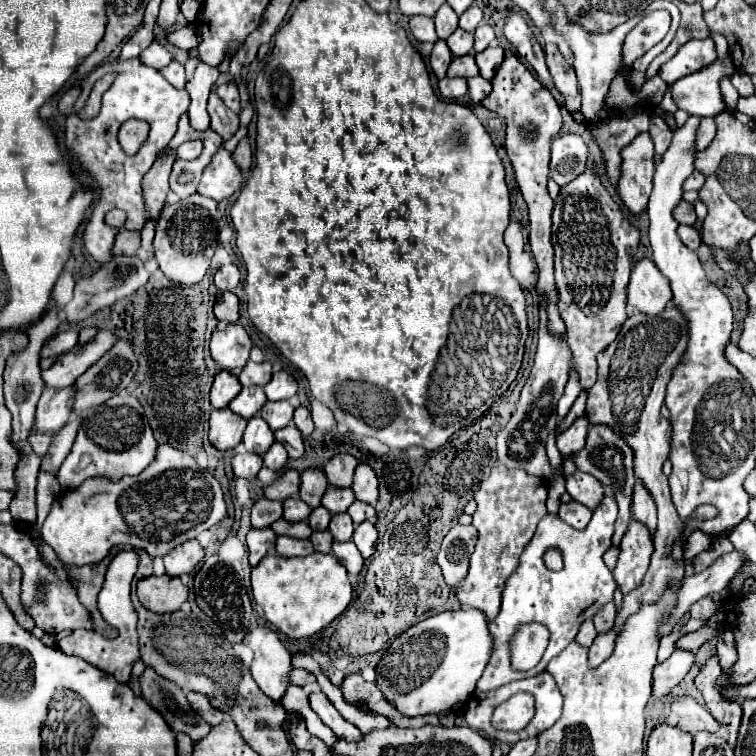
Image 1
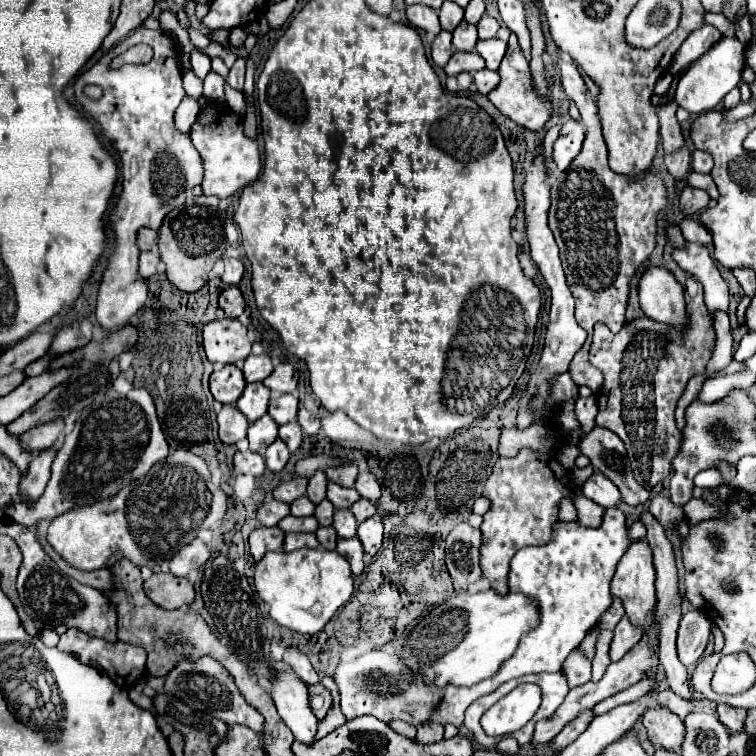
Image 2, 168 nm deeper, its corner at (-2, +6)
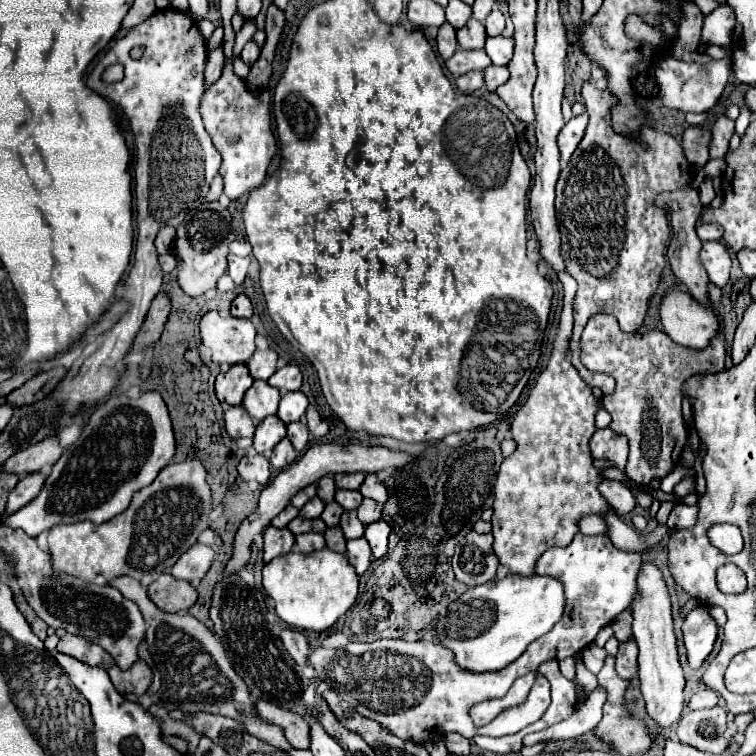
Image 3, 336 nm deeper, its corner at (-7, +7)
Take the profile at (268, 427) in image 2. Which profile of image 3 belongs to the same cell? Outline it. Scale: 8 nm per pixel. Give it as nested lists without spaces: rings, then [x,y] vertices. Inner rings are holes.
[[[265,417],[255,431],[255,441],[253,441],[253,449],[257,453],[269,453],[281,439],[285,437],[285,423],[277,417]]]

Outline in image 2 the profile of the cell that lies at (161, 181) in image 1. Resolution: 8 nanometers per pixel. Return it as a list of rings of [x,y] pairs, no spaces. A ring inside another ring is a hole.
[[[186,96],[186,98],[180,102],[180,106],[178,106],[178,110],[176,110],[176,116],[174,116],[178,130],[190,132],[190,126],[194,124],[194,120],[196,120],[196,116],[198,116],[198,112],[200,112],[198,100],[200,100],[200,96],[198,96],[198,98]]]

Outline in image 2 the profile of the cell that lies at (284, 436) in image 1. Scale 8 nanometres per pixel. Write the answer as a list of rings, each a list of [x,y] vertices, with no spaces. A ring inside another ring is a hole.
[[[288,422],[280,426],[280,438],[286,442],[290,452],[296,452],[298,446],[302,444],[302,428],[298,422]]]

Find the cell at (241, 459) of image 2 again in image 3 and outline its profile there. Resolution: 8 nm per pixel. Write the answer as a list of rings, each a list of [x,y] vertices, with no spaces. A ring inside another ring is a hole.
[[[249,453],[249,455],[241,457],[241,461],[237,465],[237,471],[245,481],[257,481],[261,485],[267,485],[269,479],[271,479],[269,461],[261,453]]]

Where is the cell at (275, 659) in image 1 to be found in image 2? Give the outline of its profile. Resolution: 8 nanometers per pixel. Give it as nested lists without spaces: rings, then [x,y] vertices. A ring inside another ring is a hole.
[[[274,660],[272,668],[276,676],[272,686],[272,700],[278,708],[278,714],[292,730],[296,740],[304,744],[314,744],[318,732],[318,718],[310,710],[308,690],[304,682],[292,672],[292,668],[284,660]]]

